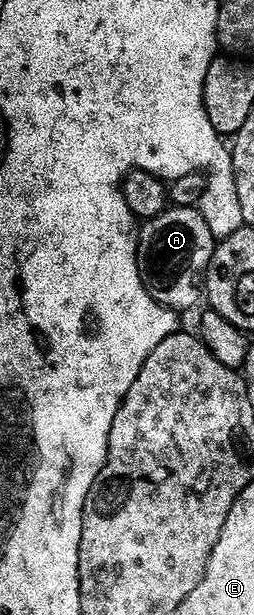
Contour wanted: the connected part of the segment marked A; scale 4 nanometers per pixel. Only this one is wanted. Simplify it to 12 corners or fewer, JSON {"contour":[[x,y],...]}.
{"contour":[[171,206],[138,233],[144,289],[185,313],[204,295],[216,240]]}

